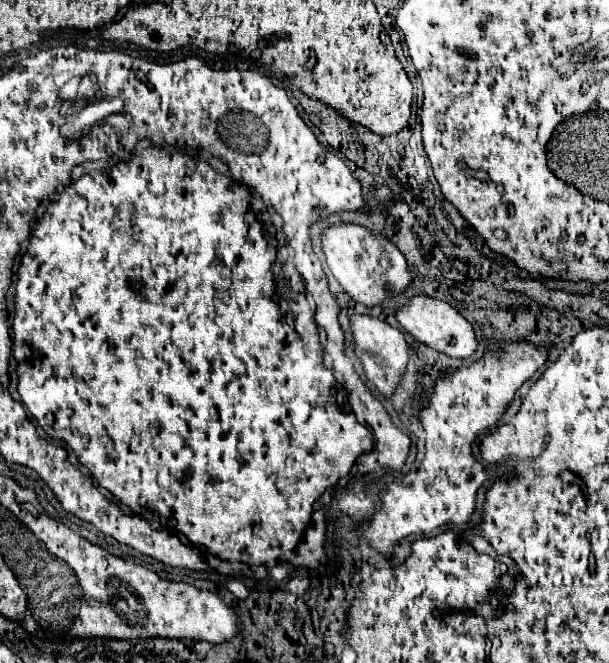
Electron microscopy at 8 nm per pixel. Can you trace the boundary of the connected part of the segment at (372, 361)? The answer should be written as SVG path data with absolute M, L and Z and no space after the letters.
M354 316L352 332L354 332L354 342L356 342L356 356L360 358L368 380L378 388L378 392L390 398L394 390L398 388L398 384L402 382L406 364L408 364L408 344L402 332L372 316Z

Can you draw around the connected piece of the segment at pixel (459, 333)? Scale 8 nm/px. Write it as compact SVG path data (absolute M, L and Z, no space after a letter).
M414 296L410 300L410 304L406 304L396 314L396 318L404 326L404 330L408 330L416 340L424 342L426 346L430 346L436 352L442 352L446 356L464 360L464 358L470 358L474 354L474 350L478 348L478 340L476 340L472 324L456 308L452 308L448 302L428 298L428 296Z

